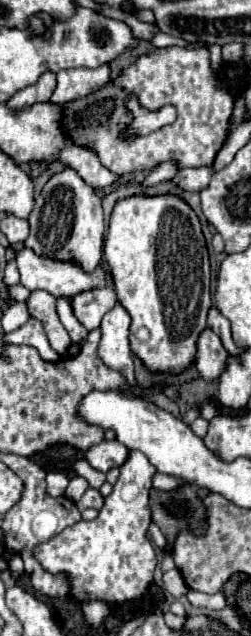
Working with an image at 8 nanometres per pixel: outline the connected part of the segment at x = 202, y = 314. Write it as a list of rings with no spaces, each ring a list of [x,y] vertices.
[[[177,196],[125,198],[117,202],[111,214],[103,254],[115,284],[119,304],[131,316],[131,352],[151,372],[185,372],[195,362],[197,338],[207,328],[207,312],[213,306],[209,292],[209,256],[197,214]]]

